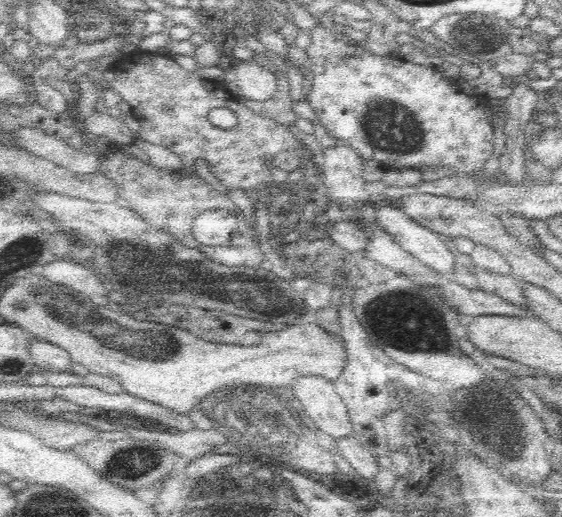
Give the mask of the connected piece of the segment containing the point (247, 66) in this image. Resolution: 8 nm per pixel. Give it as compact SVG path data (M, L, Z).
M252 60L242 61L234 67L235 86L243 99L265 102L271 100L278 89L275 74L262 68Z

